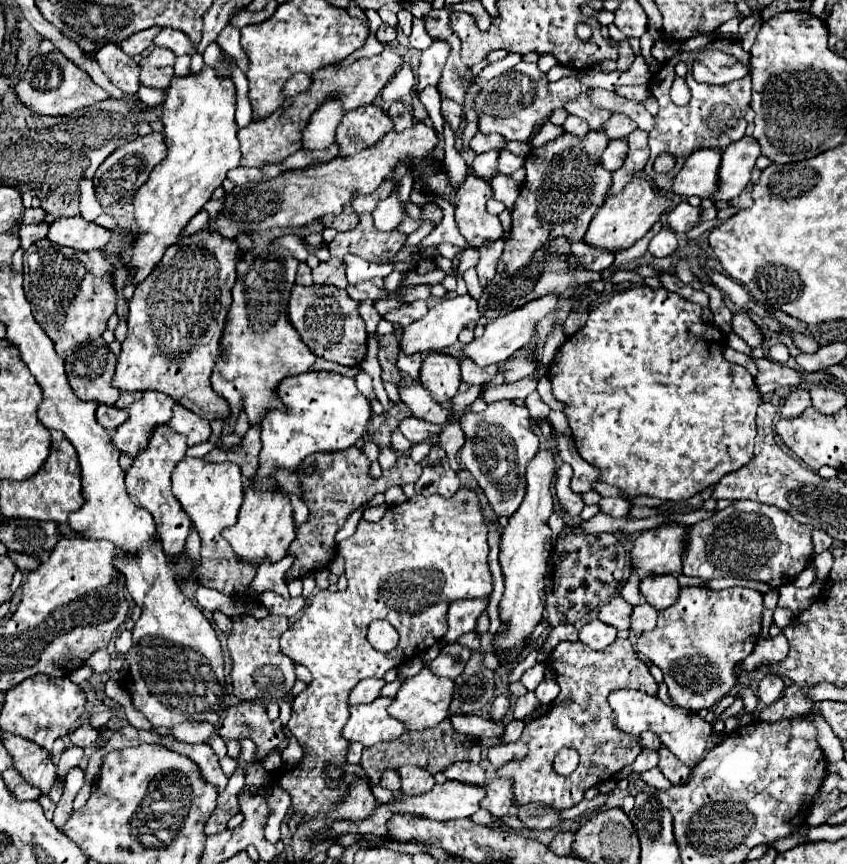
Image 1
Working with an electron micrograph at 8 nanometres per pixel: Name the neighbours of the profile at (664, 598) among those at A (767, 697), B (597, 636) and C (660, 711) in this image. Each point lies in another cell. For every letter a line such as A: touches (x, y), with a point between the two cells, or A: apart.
A: apart
B: apart
C: apart

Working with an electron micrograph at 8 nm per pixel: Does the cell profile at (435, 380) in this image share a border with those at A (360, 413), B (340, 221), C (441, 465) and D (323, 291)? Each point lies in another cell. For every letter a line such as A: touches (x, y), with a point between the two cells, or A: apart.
A: apart
B: apart
C: apart
D: apart

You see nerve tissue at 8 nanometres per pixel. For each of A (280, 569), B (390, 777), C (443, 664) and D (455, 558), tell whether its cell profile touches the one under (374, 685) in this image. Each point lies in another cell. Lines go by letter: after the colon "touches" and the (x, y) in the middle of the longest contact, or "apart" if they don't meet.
A: apart
B: apart
C: apart
D: touches (359, 682)

